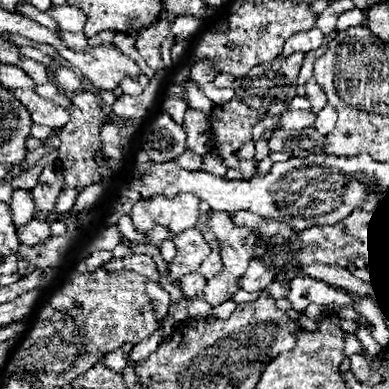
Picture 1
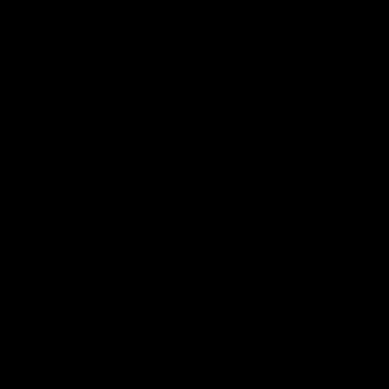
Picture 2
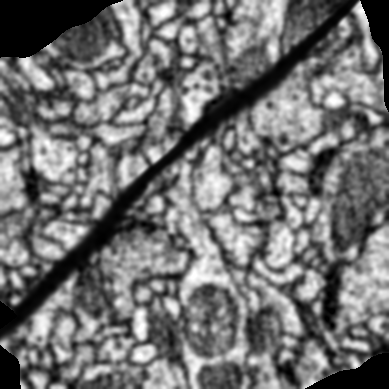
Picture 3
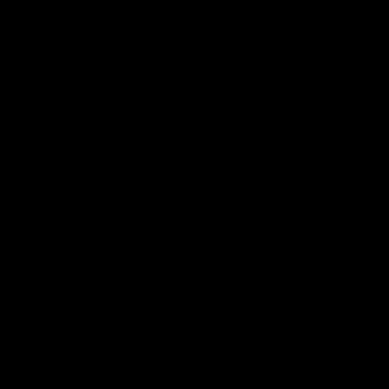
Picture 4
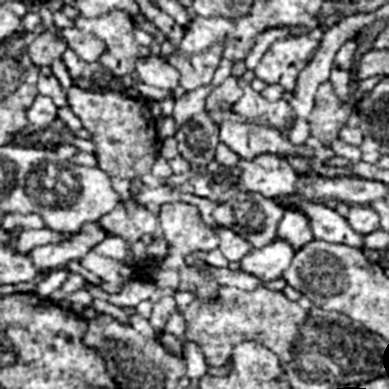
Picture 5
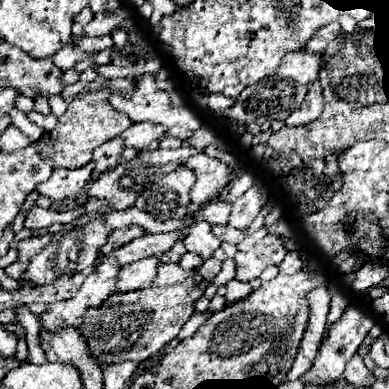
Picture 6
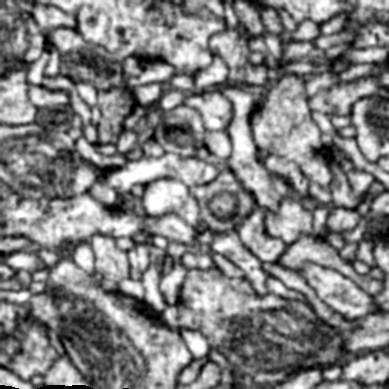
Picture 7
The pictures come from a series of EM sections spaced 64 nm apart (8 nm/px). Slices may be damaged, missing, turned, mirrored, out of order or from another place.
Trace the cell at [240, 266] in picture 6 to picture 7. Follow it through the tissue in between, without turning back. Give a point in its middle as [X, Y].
[114, 265]

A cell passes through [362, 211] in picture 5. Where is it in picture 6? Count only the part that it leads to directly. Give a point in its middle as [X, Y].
[35, 218]

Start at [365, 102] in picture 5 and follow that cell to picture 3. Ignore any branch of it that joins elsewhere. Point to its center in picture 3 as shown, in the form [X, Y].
[82, 32]

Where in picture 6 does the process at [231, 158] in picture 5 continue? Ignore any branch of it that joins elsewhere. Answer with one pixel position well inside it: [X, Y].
[137, 135]

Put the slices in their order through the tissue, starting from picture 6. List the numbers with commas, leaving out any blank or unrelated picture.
6, 7, 1, 3, 5

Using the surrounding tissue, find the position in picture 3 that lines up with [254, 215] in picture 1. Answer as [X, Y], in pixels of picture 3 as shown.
[223, 262]

